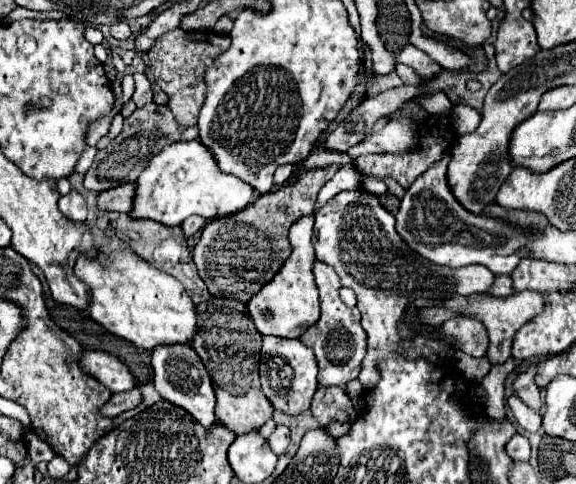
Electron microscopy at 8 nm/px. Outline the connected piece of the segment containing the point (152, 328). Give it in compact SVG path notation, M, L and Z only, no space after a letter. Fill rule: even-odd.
M119 238L109 240L105 250L99 252L99 260L79 256L75 274L91 290L91 318L111 334L149 352L155 350L155 346L191 344L195 340L197 310L183 284L133 254L127 242Z

